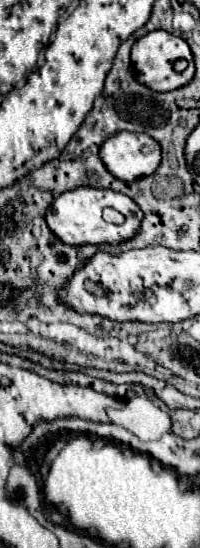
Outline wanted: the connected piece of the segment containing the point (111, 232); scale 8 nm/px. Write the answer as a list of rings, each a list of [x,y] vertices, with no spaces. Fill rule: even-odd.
[[[83,186],[83,188],[63,192],[61,196],[57,196],[53,200],[53,204],[47,208],[47,214],[45,214],[45,222],[47,222],[49,230],[59,240],[63,240],[65,244],[71,244],[71,246],[119,244],[119,242],[129,240],[131,236],[135,236],[139,232],[141,218],[143,218],[143,212],[139,210],[139,206],[129,196],[115,192],[115,190],[101,190],[101,188],[91,188],[91,186]],[[105,206],[119,210],[125,216],[125,222],[119,224],[119,226],[105,222],[103,216],[101,216],[101,210]]]

